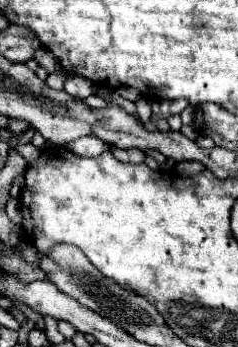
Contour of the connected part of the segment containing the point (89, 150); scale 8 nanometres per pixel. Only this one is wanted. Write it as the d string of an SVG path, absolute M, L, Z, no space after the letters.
M79 137L79 139L71 141L69 147L75 155L81 155L81 157L97 157L103 151L111 149L109 143L99 143L99 139L95 139L95 137Z

